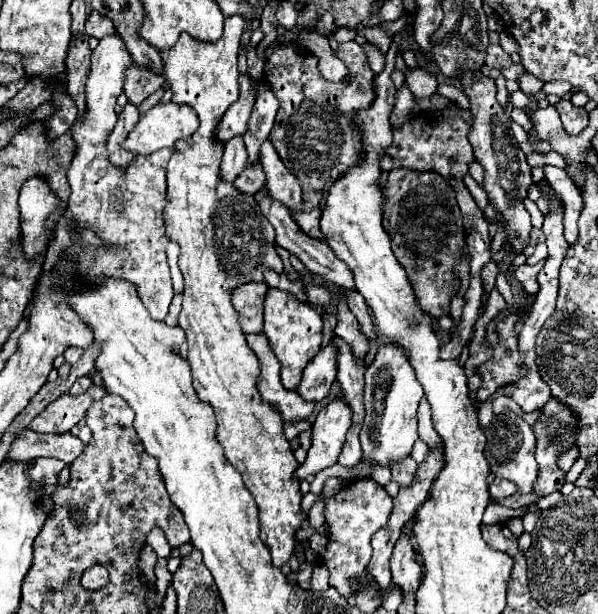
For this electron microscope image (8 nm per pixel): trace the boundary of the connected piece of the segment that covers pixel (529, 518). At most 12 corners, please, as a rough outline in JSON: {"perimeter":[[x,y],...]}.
{"perimeter":[[528,506],[523,516],[524,532],[531,532],[541,511]]}

